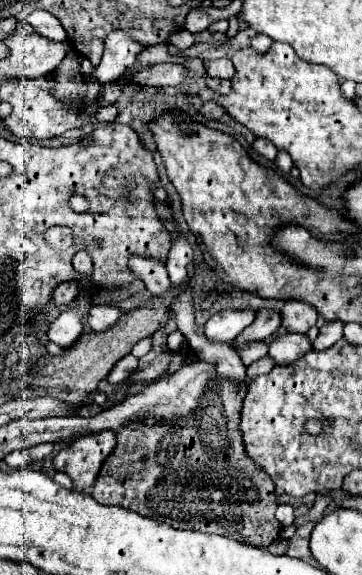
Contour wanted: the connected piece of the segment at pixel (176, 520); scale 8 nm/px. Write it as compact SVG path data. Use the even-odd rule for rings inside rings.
M212 378L208 382L206 392L200 396L196 410L188 420L180 420L180 424L156 422L154 426L140 426L136 430L120 428L118 430L118 446L102 464L102 470L92 486L92 496L96 502L106 506L122 506L132 512L140 512L156 522L170 524L174 528L198 530L198 532L216 532L244 544L266 548L270 542L278 538L280 522L274 518L276 488L272 478L264 468L256 466L252 458L244 452L242 434L240 434L240 410L242 400L246 396L248 382L228 382L228 378Z

